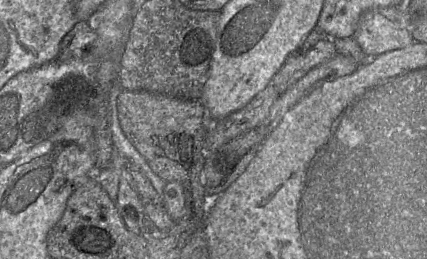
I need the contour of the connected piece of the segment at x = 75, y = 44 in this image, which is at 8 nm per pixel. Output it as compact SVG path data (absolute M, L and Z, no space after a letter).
M78 21L63 38L59 61L85 58L96 40L96 34L87 21Z

